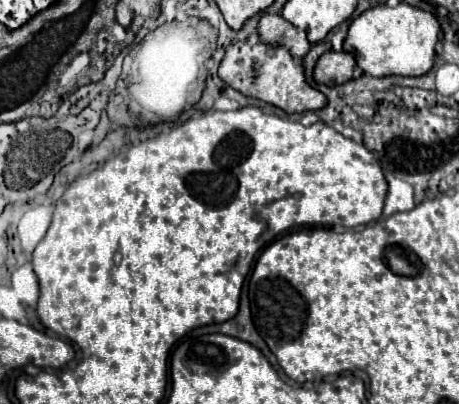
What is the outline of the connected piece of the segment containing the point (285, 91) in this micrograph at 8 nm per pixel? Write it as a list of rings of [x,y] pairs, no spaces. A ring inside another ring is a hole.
[[[262,41],[258,45],[230,43],[220,63],[218,75],[226,85],[240,91],[242,95],[262,99],[270,105],[284,109],[286,113],[304,113],[304,111],[316,111],[326,107],[326,95],[322,95],[318,89],[306,83],[302,63],[298,63],[290,55],[288,47],[272,47]]]

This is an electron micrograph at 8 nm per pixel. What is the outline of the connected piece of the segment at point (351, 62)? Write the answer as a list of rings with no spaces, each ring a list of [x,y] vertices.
[[[328,51],[318,59],[314,67],[314,79],[326,85],[340,85],[354,77],[354,67],[356,67],[354,55],[346,51],[340,53]]]

